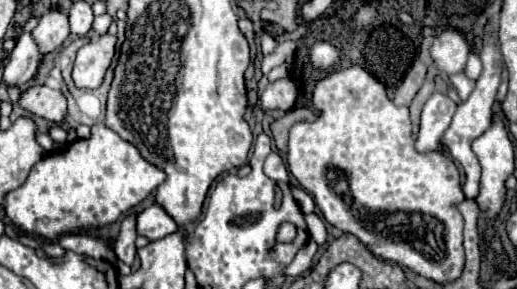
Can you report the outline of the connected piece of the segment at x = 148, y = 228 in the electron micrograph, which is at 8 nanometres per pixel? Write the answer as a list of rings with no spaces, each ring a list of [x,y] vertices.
[[[153,204],[137,214],[137,232],[149,240],[161,240],[163,236],[177,232],[177,228],[177,222],[159,204]]]

